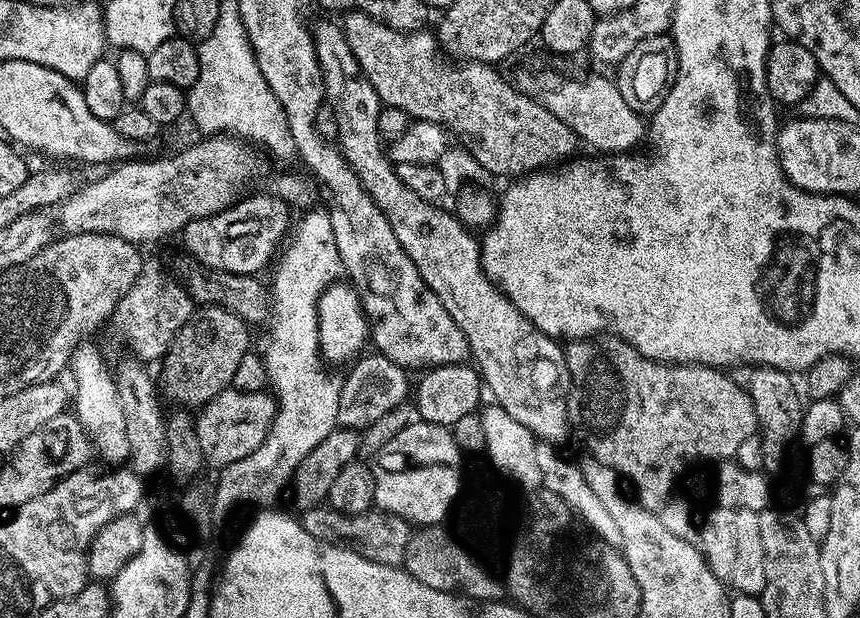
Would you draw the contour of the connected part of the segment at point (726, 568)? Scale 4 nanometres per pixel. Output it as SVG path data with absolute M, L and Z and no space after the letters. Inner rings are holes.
M713 507L713 512L704 520L704 530L699 533L698 540L702 545L702 551L714 574L733 593L745 596L755 596L763 593L766 586L766 562L764 561L764 543L762 542L762 530L758 530L759 515L745 508Z

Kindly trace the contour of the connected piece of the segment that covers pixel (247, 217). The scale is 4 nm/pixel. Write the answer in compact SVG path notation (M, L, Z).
M269 194L245 195L231 208L222 209L210 217L190 221L183 228L182 237L185 246L188 247L187 255L213 272L233 272L247 276L263 273L263 268L271 262L272 255L274 260L289 231L288 213L290 207L287 202L277 197Z

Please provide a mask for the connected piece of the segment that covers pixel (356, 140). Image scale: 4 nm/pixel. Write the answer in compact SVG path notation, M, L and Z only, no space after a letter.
M320 20L311 25L314 38L314 50L318 54L318 64L324 79L324 95L326 102L334 110L338 118L338 147L346 162L358 174L362 186L370 194L370 198L386 214L386 222L390 222L390 230L394 230L394 238L406 250L410 262L418 270L426 286L440 299L442 306L446 306L446 314L458 322L458 330L466 334L468 349L475 367L478 369L483 387L492 391L491 399L510 418L514 418L526 430L530 430L537 441L547 441L555 446L562 445L564 439L570 435L568 420L568 398L574 387L570 378L570 370L566 366L564 348L561 341L542 334L538 326L526 314L520 312L510 298L484 272L480 261L480 246L477 237L451 211L436 208L433 201L418 198L402 178L398 178L396 169L386 155L386 144L381 139L378 128L378 116L381 110L380 99L370 86L362 66L358 66L358 58L354 58L354 50L350 50L350 42L346 42L343 27L339 23L331 24L328 20Z

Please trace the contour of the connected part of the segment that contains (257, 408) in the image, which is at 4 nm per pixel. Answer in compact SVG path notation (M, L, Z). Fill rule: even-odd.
M230 386L202 405L196 416L196 433L205 465L212 467L213 464L216 470L223 470L246 454L252 454L266 440L275 425L278 415L275 399L277 397L268 390L247 392Z

